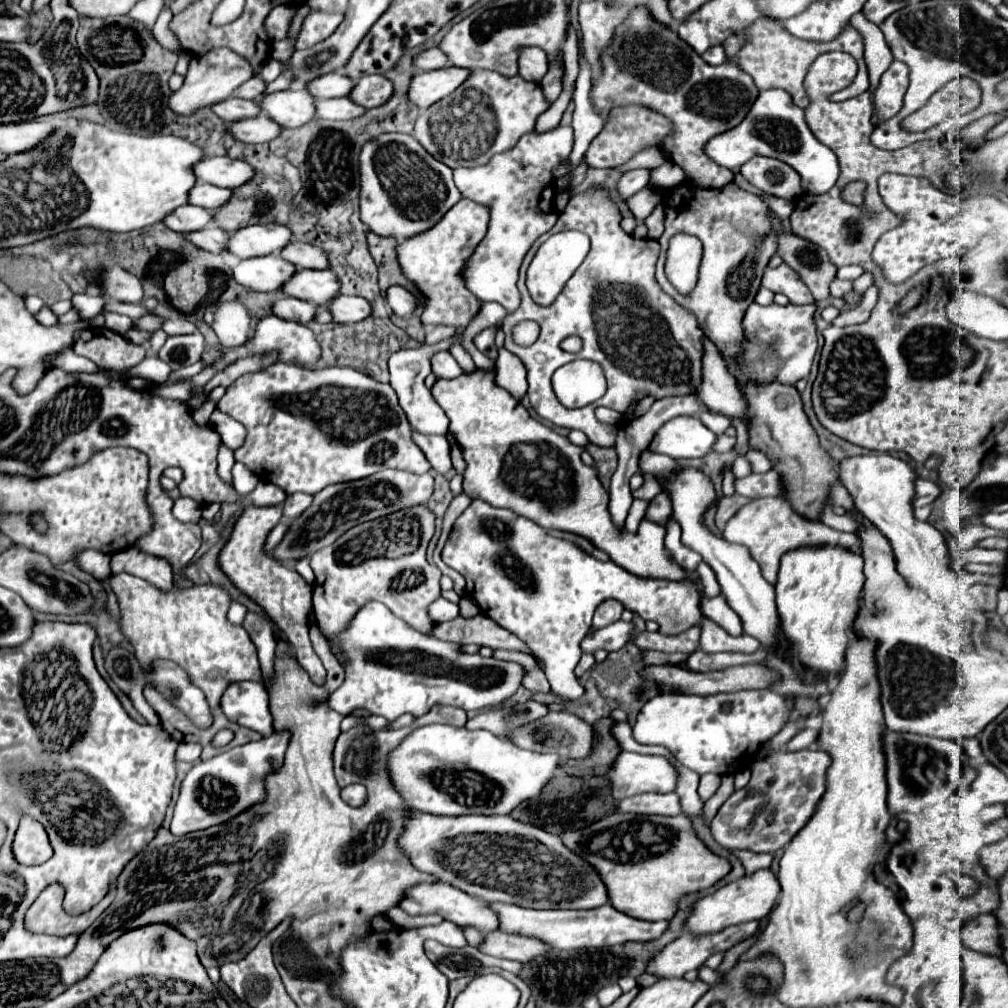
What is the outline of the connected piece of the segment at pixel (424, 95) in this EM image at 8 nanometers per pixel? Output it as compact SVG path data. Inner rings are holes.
M442 67L434 71L420 71L410 79L408 87L408 99L416 107L430 107L438 99L450 95L464 79L470 75L470 71L462 67Z

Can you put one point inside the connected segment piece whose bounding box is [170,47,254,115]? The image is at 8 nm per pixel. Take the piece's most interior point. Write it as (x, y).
(212, 77)

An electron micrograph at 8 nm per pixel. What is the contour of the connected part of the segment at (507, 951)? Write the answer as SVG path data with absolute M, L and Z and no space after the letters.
M502 931L486 933L478 949L486 955L514 959L520 963L526 963L526 959L534 959L548 951L548 947L544 943L538 943L536 939L526 939L522 935L510 935Z

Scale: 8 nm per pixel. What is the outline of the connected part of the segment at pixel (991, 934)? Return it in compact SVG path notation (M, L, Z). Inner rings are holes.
M980 913L968 919L960 929L960 939L974 951L1000 957L1000 925L994 913Z

